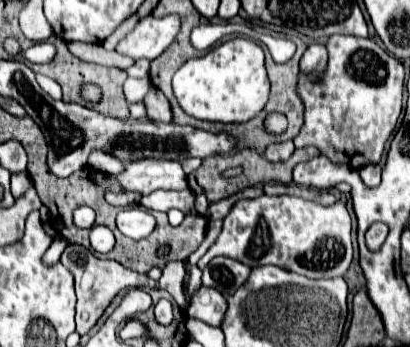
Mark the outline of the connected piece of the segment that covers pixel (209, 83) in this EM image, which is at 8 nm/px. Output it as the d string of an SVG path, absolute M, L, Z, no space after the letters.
M236 37L210 49L202 57L188 59L172 79L174 95L180 107L196 119L240 123L258 115L268 103L270 79L264 67L264 49L248 39Z

